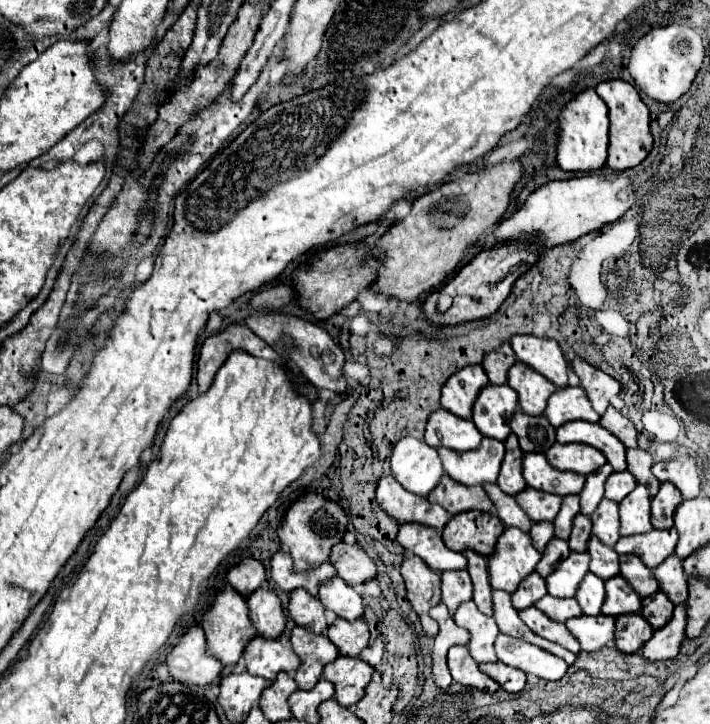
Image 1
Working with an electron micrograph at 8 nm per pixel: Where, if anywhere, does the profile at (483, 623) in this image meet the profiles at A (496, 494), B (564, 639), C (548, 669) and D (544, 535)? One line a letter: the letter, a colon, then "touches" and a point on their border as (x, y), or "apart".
A: apart
B: apart
C: touches (494, 647)
D: apart

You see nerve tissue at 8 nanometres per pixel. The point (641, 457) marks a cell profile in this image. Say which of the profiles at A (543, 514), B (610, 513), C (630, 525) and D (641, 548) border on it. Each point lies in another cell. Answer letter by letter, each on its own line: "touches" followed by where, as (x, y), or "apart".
A: apart
B: apart
C: touches (646, 489)
D: apart

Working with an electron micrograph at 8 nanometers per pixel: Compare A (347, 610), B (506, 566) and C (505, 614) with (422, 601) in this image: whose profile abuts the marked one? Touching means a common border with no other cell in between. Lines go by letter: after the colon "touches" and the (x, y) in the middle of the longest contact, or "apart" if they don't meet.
A: apart
B: apart
C: apart

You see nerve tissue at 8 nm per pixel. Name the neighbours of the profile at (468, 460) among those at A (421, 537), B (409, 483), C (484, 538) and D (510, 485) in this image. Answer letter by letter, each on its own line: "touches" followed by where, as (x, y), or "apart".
A: apart
B: touches (440, 460)
C: apart
D: touches (501, 462)

